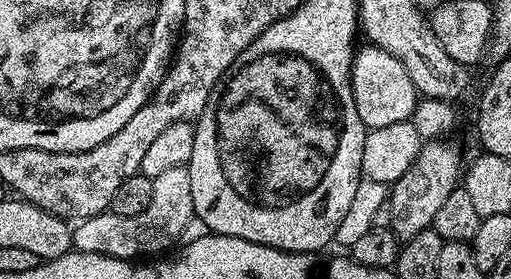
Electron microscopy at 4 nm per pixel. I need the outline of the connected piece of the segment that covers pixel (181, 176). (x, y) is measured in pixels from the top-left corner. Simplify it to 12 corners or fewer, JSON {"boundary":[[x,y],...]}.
{"boundary":[[187,167],[153,179],[138,216],[107,210],[72,231],[78,252],[131,261],[177,243],[195,217]]}

